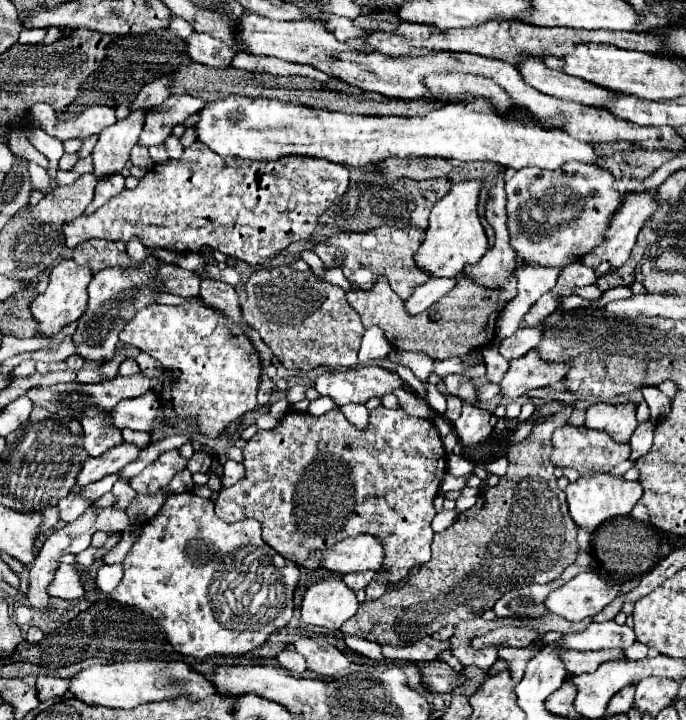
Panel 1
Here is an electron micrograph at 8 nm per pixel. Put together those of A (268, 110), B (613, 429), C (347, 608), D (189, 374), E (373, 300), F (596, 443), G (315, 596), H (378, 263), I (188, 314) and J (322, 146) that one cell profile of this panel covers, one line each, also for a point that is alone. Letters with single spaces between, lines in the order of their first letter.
A J
B
C G
D I
E
F
H

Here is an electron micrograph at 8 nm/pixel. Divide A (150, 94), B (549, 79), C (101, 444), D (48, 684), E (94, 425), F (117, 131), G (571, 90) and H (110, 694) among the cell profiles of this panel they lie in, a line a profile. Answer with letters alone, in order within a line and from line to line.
A
B G
C E
D
F
H

